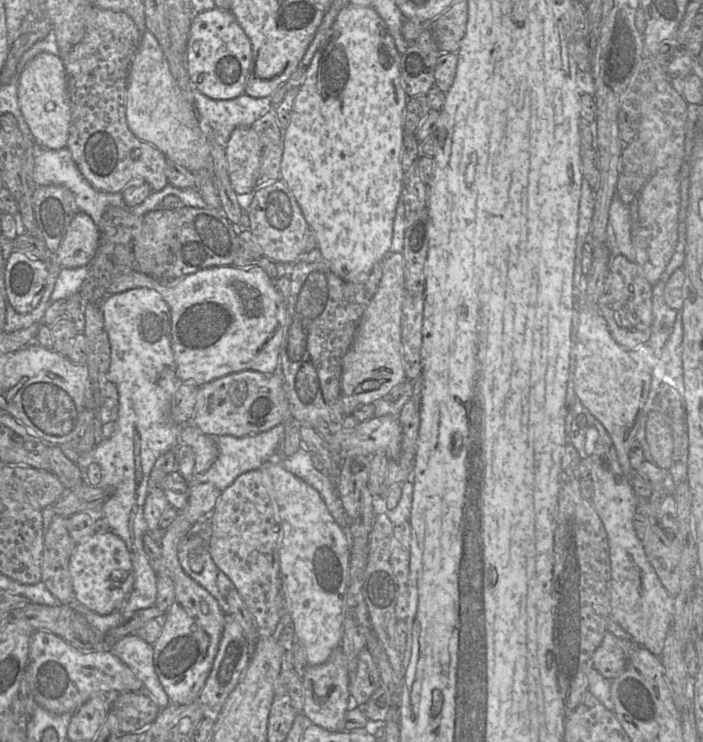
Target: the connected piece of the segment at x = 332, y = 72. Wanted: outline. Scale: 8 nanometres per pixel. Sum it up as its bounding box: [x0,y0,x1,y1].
[280,4,408,282]

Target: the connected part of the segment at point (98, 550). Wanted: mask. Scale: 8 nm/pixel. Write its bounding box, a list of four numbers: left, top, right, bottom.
[69,533,134,615]

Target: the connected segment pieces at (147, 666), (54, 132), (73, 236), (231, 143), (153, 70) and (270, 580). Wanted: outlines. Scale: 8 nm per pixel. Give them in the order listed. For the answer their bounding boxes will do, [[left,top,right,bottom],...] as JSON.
[[107,634,172,709],[18,52,70,149],[55,211,100,268],[225,127,263,195],[126,30,213,178],[208,467,283,635]]

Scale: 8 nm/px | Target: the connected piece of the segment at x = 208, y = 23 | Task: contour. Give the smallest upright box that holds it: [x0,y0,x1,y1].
[185,7,252,100]

